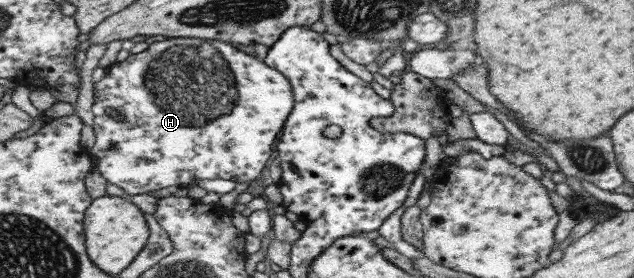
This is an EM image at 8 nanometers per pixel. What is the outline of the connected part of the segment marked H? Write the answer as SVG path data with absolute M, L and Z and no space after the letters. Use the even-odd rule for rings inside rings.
M177 37L165 38L150 44L145 51L136 55L129 55L122 63L114 63L106 69L105 76L95 85L95 103L93 105L96 121L94 130L96 141L89 149L95 163L96 170L108 181L125 191L125 196L148 194L172 185L186 186L195 179L227 179L235 182L252 181L256 179L262 169L268 165L272 157L274 137L282 131L284 123L294 105L292 88L286 80L286 75L276 68L268 67L265 61L258 57L248 55L246 51L238 51L230 42L220 40L207 40L204 38ZM109 109L117 109L122 114L122 119L114 119L108 115Z

